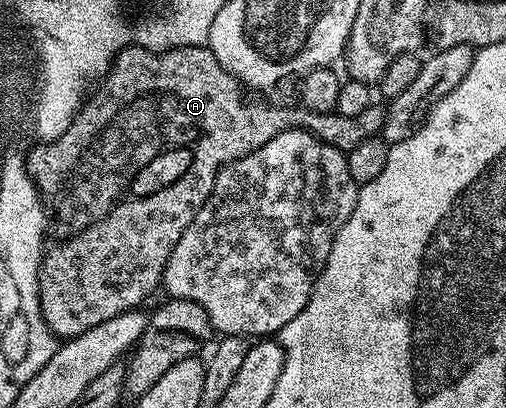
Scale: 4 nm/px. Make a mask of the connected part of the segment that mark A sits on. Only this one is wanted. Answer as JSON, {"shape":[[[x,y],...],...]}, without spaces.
{"shape":[[[131,44],[121,53],[117,53],[112,66],[108,72],[99,78],[100,85],[87,94],[86,100],[81,105],[76,118],[66,127],[66,131],[58,139],[47,143],[33,144],[29,149],[26,158],[28,175],[40,192],[40,204],[43,205],[46,214],[46,232],[44,234],[44,258],[40,260],[40,310],[44,316],[44,321],[48,325],[51,333],[56,334],[57,338],[67,339],[77,337],[94,327],[98,323],[106,323],[106,319],[114,319],[123,313],[131,313],[141,308],[140,304],[151,295],[155,289],[161,288],[164,280],[164,268],[170,259],[170,251],[182,239],[182,231],[190,227],[194,215],[206,203],[206,199],[212,194],[212,184],[216,182],[216,176],[220,174],[224,166],[232,161],[242,159],[248,153],[252,153],[258,147],[270,143],[274,135],[278,135],[287,129],[305,129],[307,133],[313,133],[318,139],[330,143],[330,147],[343,149],[345,151],[358,147],[362,139],[370,139],[377,136],[384,128],[384,110],[383,104],[371,103],[364,111],[355,116],[347,116],[333,111],[331,113],[315,113],[303,107],[291,109],[288,103],[269,103],[264,99],[252,99],[256,101],[243,101],[240,98],[242,86],[238,78],[218,59],[214,59],[212,52],[203,45],[187,45],[177,49],[165,49],[163,51],[153,51],[143,49],[138,44]]]}

